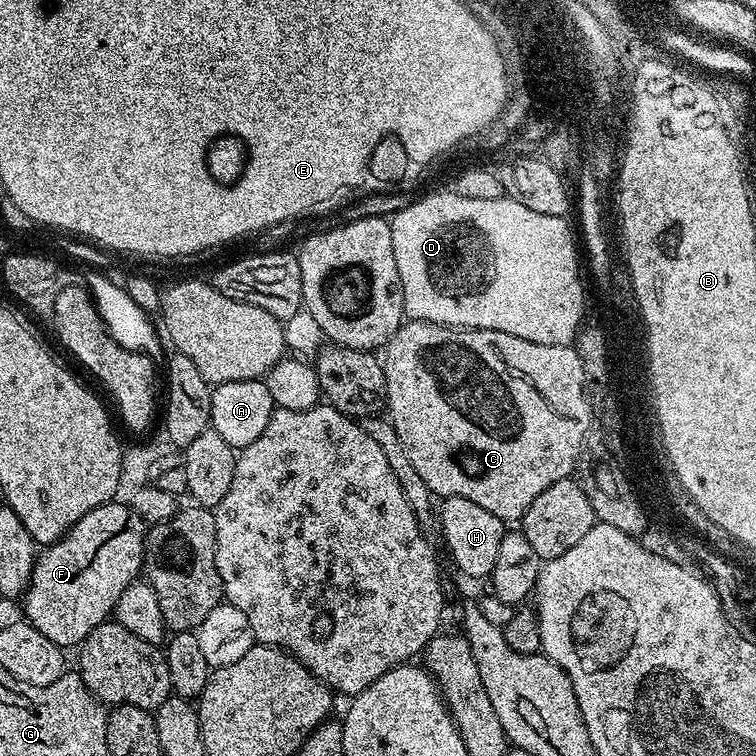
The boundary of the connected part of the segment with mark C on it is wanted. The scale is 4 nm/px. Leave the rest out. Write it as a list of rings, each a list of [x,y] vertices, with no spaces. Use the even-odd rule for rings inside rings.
[[[408,320],[400,325],[400,329],[384,345],[382,363],[386,378],[387,419],[391,420],[394,430],[398,430],[398,438],[402,438],[402,446],[406,446],[406,454],[410,457],[414,470],[418,470],[422,482],[426,482],[426,486],[430,486],[430,490],[437,497],[470,498],[470,502],[478,502],[478,506],[490,510],[490,514],[494,514],[499,520],[519,521],[530,502],[534,502],[534,498],[538,498],[542,490],[554,486],[554,482],[569,479],[577,471],[582,449],[594,428],[594,404],[590,398],[588,401],[588,392],[584,389],[584,362],[575,347],[566,344],[546,346],[538,342],[526,342],[526,338],[514,338],[514,334],[502,334],[489,328],[455,328],[449,324]]]

